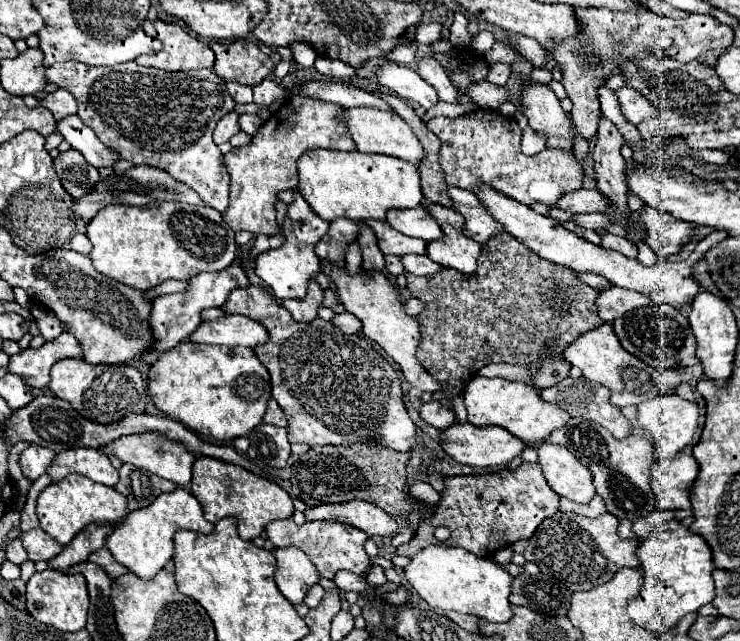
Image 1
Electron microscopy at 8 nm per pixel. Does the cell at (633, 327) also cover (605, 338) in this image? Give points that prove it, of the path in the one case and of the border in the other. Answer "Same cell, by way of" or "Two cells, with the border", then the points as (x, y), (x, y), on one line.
Two cells, with the border (612, 323), (620, 344), (632, 356), (663, 371), (671, 369), (682, 371)

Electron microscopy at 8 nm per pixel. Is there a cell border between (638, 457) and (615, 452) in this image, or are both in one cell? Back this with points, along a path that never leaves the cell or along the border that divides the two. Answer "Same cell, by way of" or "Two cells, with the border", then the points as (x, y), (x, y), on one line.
Same cell, by way of (628, 452)

